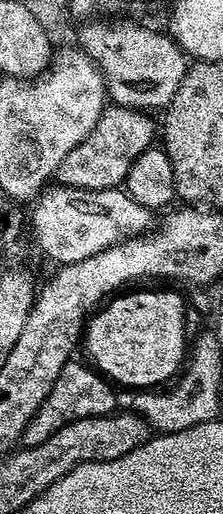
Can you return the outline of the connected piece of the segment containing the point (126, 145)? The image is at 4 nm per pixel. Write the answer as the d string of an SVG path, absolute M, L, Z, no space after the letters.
M105 105L102 116L98 116L98 124L73 150L58 164L54 175L55 181L61 186L82 188L83 190L114 190L117 189L130 172L130 164L142 156L154 145L158 138L158 126L152 123L153 115L133 107Z

